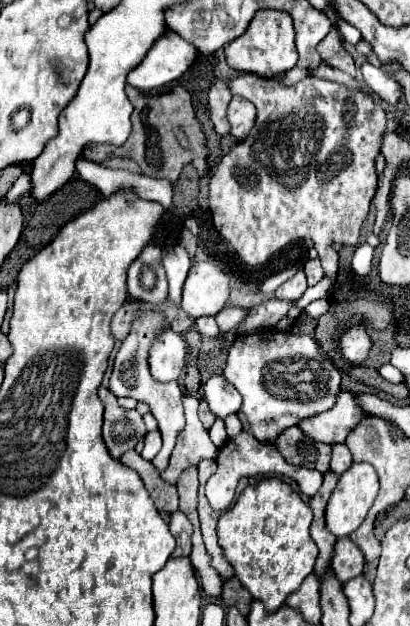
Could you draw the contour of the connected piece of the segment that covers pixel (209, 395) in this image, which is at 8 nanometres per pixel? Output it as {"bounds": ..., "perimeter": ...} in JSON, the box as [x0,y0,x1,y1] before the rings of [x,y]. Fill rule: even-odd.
{"bounds":[202,376,242,420],"perimeter":[[[212,376],[202,388],[204,388],[204,400],[218,418],[224,420],[226,416],[236,414],[240,410],[242,396],[224,376]]]}

